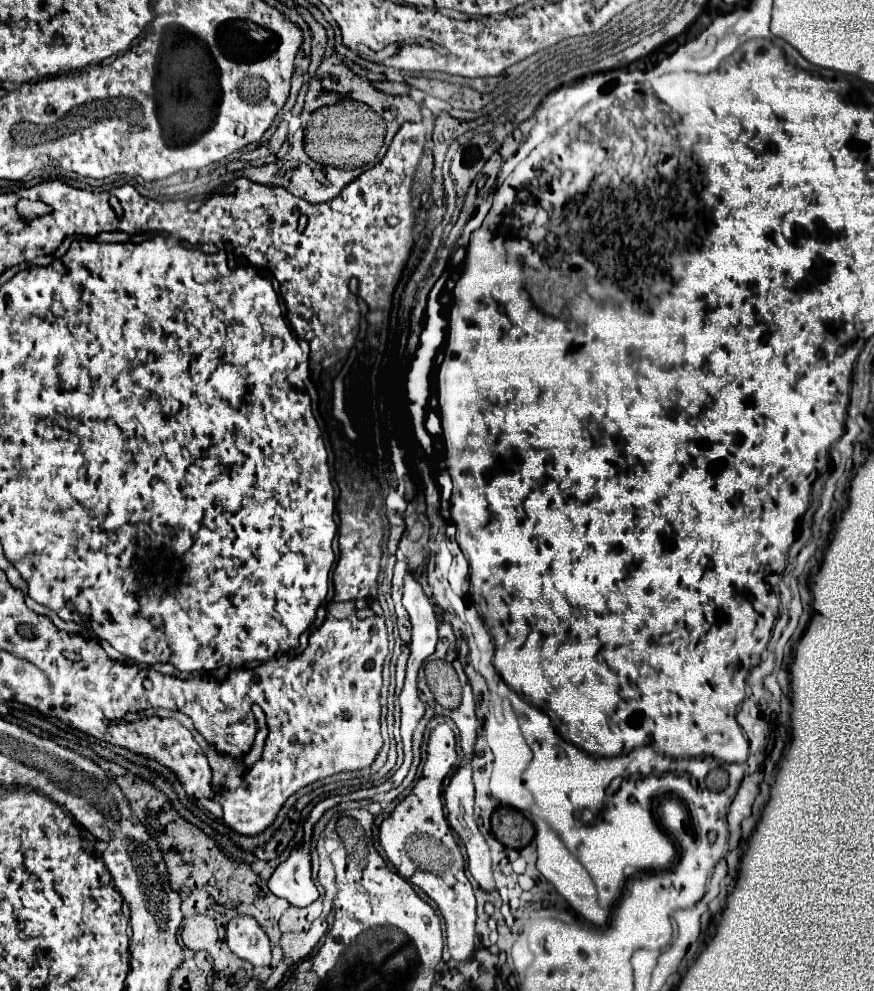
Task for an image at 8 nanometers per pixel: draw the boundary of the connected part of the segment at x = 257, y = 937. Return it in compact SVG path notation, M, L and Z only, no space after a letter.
M252 917L232 919L226 927L226 941L240 959L250 961L254 967L270 965L270 941Z

